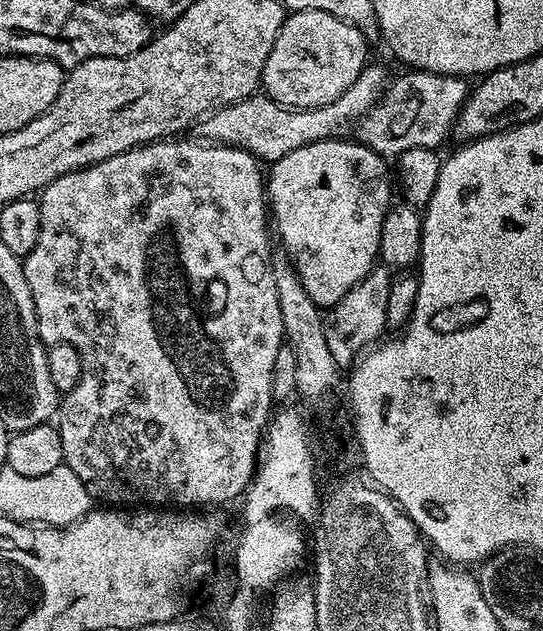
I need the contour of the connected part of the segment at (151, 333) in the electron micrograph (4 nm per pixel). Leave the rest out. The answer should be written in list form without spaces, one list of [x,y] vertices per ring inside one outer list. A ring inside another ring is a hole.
[[[163,138],[163,139],[161,139],[161,140],[159,140],[159,141],[157,141],[157,142],[155,142],[155,143],[152,143],[152,144],[141,144],[141,145],[140,145],[140,147],[138,147],[138,148],[129,148],[129,150],[128,150],[128,151],[127,151],[127,152],[121,152],[121,153],[120,153],[120,154],[116,154],[116,155],[115,155],[115,156],[113,156],[113,157],[112,157],[112,158],[108,158],[108,159],[107,159],[107,160],[105,160],[105,161],[104,161],[104,162],[96,162],[96,163],[95,163],[95,164],[89,164],[89,165],[88,165],[88,166],[87,166],[87,168],[77,168],[77,169],[76,169],[76,170],[75,170],[75,172],[69,172],[69,173],[68,173],[68,174],[64,174],[64,175],[63,175],[63,176],[61,176],[61,177],[60,177],[60,178],[56,178],[56,179],[55,179],[55,180],[53,180],[53,182],[51,182],[51,183],[50,183],[50,185],[49,185],[49,186],[47,186],[47,188],[44,188],[44,189],[42,189],[42,191],[41,191],[41,193],[40,193],[40,199],[39,199],[39,200],[38,200],[38,205],[39,205],[39,206],[40,206],[40,238],[36,238],[36,246],[32,246],[32,250],[31,250],[31,251],[30,251],[30,252],[29,252],[29,254],[27,254],[27,256],[25,256],[25,258],[24,258],[24,259],[23,259],[23,260],[22,260],[22,269],[23,269],[23,270],[24,270],[24,278],[25,278],[25,279],[26,279],[26,281],[27,281],[27,282],[28,282],[28,290],[32,290],[32,302],[33,302],[33,303],[34,303],[34,309],[35,309],[35,310],[36,310],[36,322],[37,322],[37,323],[38,323],[38,336],[39,336],[39,338],[41,338],[41,340],[42,340],[42,343],[43,343],[43,344],[45,344],[45,345],[47,345],[47,346],[49,346],[49,345],[52,345],[52,344],[67,344],[67,345],[68,345],[68,346],[76,346],[76,350],[77,350],[77,351],[78,351],[78,353],[79,353],[79,354],[80,354],[80,358],[81,358],[81,359],[82,359],[82,377],[81,377],[81,378],[80,378],[80,382],[79,382],[79,383],[78,383],[78,384],[77,384],[77,385],[76,385],[76,387],[75,387],[75,388],[73,388],[73,389],[72,389],[72,390],[71,390],[71,392],[68,392],[68,393],[65,393],[65,395],[63,395],[63,396],[62,396],[62,397],[61,397],[61,400],[60,400],[60,407],[59,407],[59,409],[58,409],[58,411],[57,411],[57,413],[56,413],[56,427],[57,427],[57,429],[58,429],[58,433],[59,433],[59,434],[60,434],[60,438],[61,438],[61,439],[62,439],[62,455],[63,455],[63,457],[64,457],[64,464],[65,464],[65,467],[68,467],[68,468],[70,468],[70,469],[72,469],[72,470],[73,470],[73,472],[74,472],[74,473],[75,473],[75,474],[77,474],[77,476],[78,476],[78,477],[79,477],[79,478],[80,478],[80,482],[84,482],[84,486],[85,486],[85,487],[86,487],[86,489],[87,489],[87,490],[88,490],[88,494],[89,494],[89,495],[90,495],[90,497],[92,497],[92,498],[93,498],[93,499],[94,499],[94,500],[95,500],[95,501],[98,501],[98,502],[105,502],[105,503],[106,503],[106,504],[107,504],[107,505],[110,505],[110,506],[202,506],[202,505],[198,505],[198,504],[226,504],[226,503],[228,503],[228,502],[229,502],[229,500],[234,500],[234,499],[236,499],[236,500],[235,500],[235,501],[237,501],[237,500],[238,500],[238,499],[239,499],[239,497],[241,497],[241,496],[242,496],[242,495],[243,495],[243,493],[245,493],[245,491],[246,491],[246,489],[247,489],[247,488],[249,488],[249,487],[250,487],[250,481],[251,481],[251,480],[253,480],[253,478],[254,478],[254,473],[255,473],[255,471],[256,471],[256,469],[257,469],[257,468],[258,468],[258,467],[259,467],[259,464],[260,464],[260,445],[261,445],[261,443],[262,443],[262,441],[263,441],[263,439],[264,439],[264,433],[265,433],[265,431],[266,431],[266,429],[267,429],[267,427],[268,427],[268,425],[269,425],[269,423],[270,423],[270,421],[271,421],[271,419],[272,419],[272,411],[271,411],[271,412],[270,412],[270,404],[271,404],[271,405],[273,405],[273,404],[274,404],[274,403],[275,403],[275,398],[274,398],[274,395],[273,395],[273,394],[272,394],[272,370],[273,370],[273,369],[274,369],[274,367],[275,367],[275,366],[276,366],[276,358],[277,358],[277,357],[278,357],[278,351],[280,351],[280,350],[281,350],[281,349],[282,349],[282,347],[284,347],[284,333],[283,333],[283,330],[282,330],[282,319],[281,319],[281,318],[280,318],[280,298],[279,298],[279,297],[278,297],[278,295],[277,295],[277,294],[276,294],[276,278],[275,278],[275,277],[274,277],[274,266],[273,266],[273,263],[272,263],[272,255],[271,255],[271,256],[270,256],[270,240],[271,240],[271,244],[272,244],[272,236],[271,236],[271,233],[270,233],[270,236],[269,236],[269,234],[268,234],[268,233],[266,233],[266,224],[267,224],[267,228],[268,228],[268,200],[267,200],[267,197],[266,197],[266,196],[265,196],[265,195],[264,195],[264,172],[261,172],[261,170],[260,170],[260,169],[258,169],[258,167],[260,167],[260,161],[259,161],[259,159],[258,159],[258,157],[257,157],[257,156],[254,156],[254,155],[253,155],[253,154],[252,154],[252,153],[250,153],[250,152],[245,152],[245,151],[244,151],[244,149],[242,149],[242,148],[229,148],[229,146],[227,146],[227,144],[216,144],[216,143],[213,143],[213,142],[203,142],[203,141],[202,141],[202,140],[201,140],[201,139],[198,139],[198,140],[199,140],[199,141],[198,141],[198,140],[182,140],[182,139],[186,139],[186,138]]]

